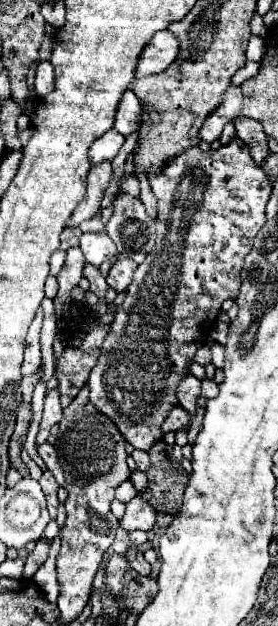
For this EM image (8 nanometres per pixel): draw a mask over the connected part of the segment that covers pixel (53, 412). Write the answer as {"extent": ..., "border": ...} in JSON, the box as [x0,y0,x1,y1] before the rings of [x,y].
{"extent":[39,389,63,433],"border":[[[53,389],[47,393],[45,397],[45,409],[43,409],[43,419],[41,419],[41,427],[39,431],[41,433],[49,433],[49,429],[61,421],[61,415],[63,415],[63,407],[59,403],[59,391]]]}

